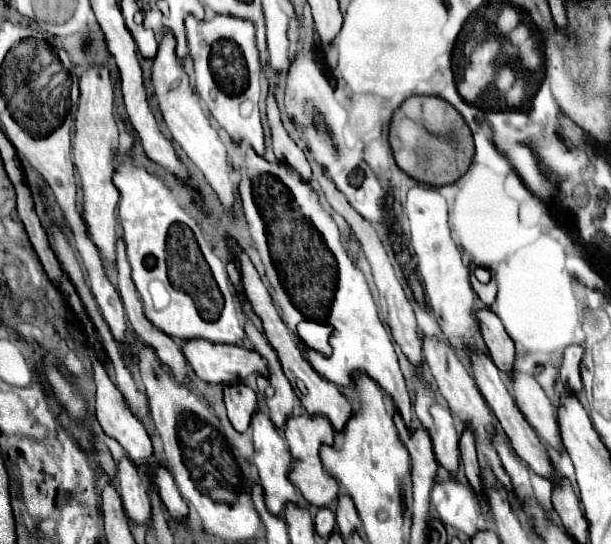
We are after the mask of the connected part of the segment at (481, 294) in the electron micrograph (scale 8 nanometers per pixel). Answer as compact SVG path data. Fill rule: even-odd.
M470 274L470 282L472 282L472 288L474 288L474 292L478 294L478 298L480 298L486 306L490 306L490 304L494 302L494 298L496 298L496 286L484 286L484 284L480 284L474 274Z

